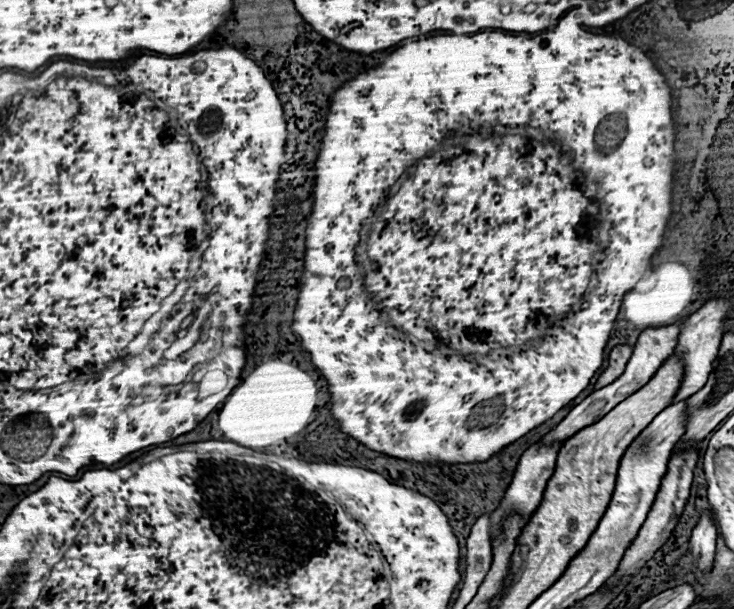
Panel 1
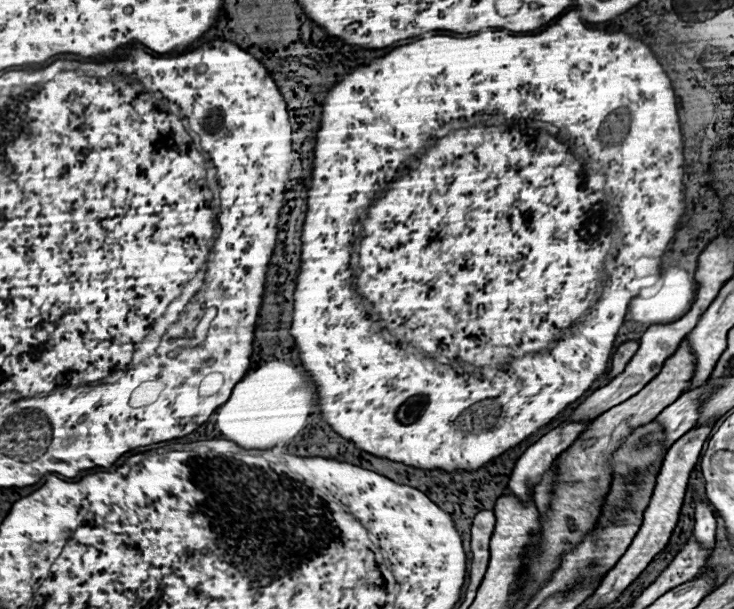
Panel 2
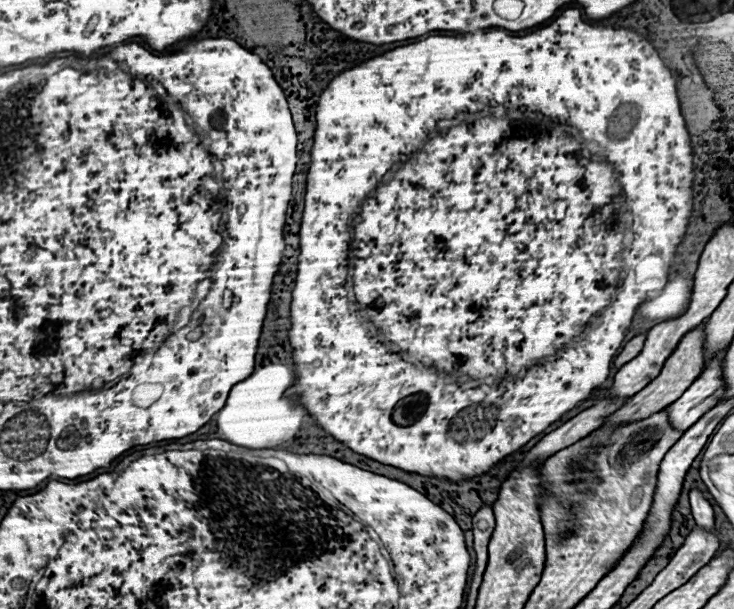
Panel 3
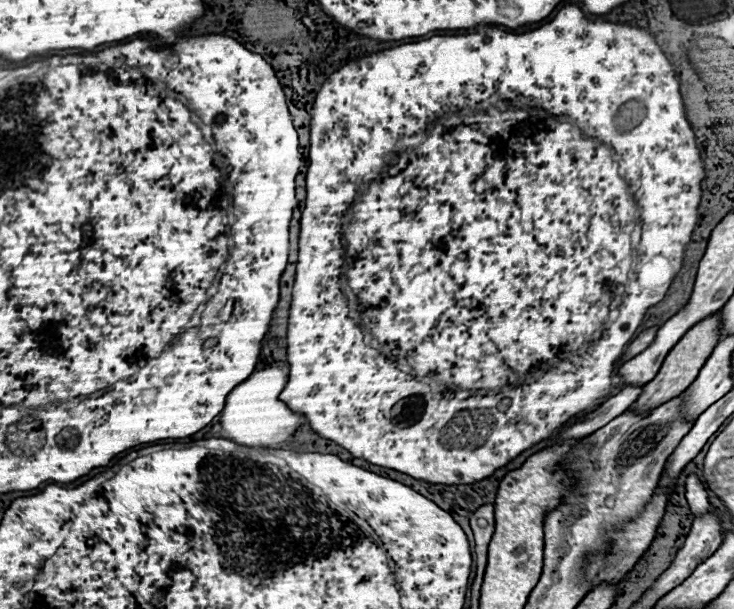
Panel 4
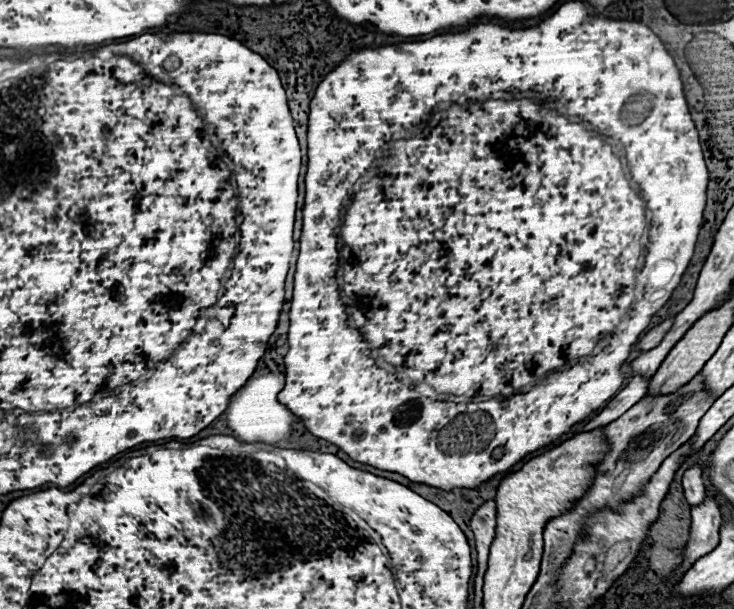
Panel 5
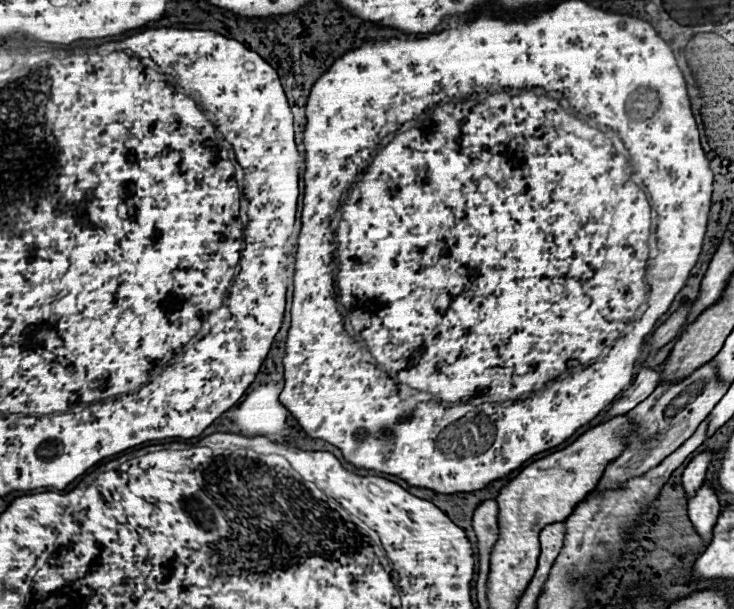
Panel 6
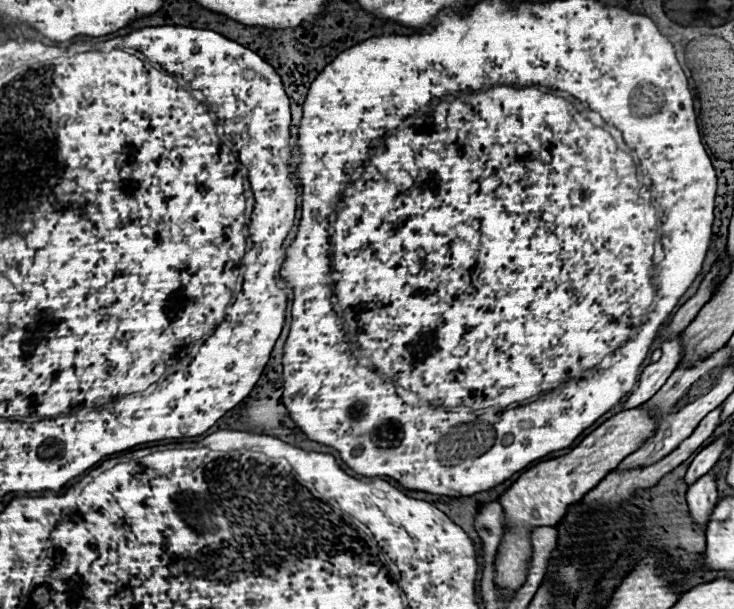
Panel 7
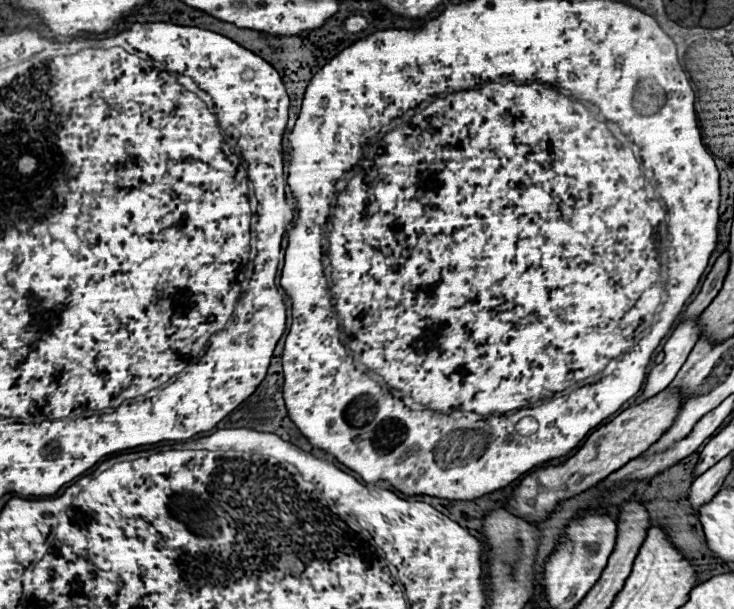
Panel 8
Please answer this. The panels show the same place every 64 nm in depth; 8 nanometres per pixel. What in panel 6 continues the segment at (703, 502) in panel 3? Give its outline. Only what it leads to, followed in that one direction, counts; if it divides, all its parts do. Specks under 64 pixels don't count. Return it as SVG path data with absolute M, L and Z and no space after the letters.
M702 452L686 466L686 470L682 474L682 486L684 486L688 498L692 498L696 494L696 490L704 484L704 474L710 464L710 456L712 456L710 452Z

